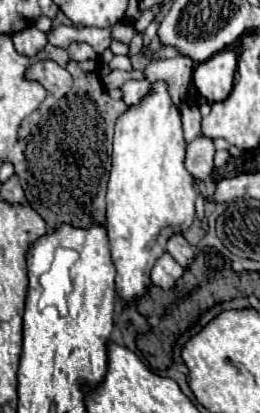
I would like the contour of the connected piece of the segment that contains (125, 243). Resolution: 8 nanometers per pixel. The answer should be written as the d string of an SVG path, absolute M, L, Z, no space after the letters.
M165 81L151 83L149 93L137 103L127 107L125 113L117 117L115 137L113 137L113 155L111 155L111 175L107 183L107 233L111 241L111 257L117 267L115 285L123 301L133 303L135 297L141 297L151 279L151 267L157 261L161 251L143 251L155 241L163 227L171 225L177 229L187 229L195 219L195 181L193 175L185 169L187 143L181 129L179 107L171 101L169 85Z

